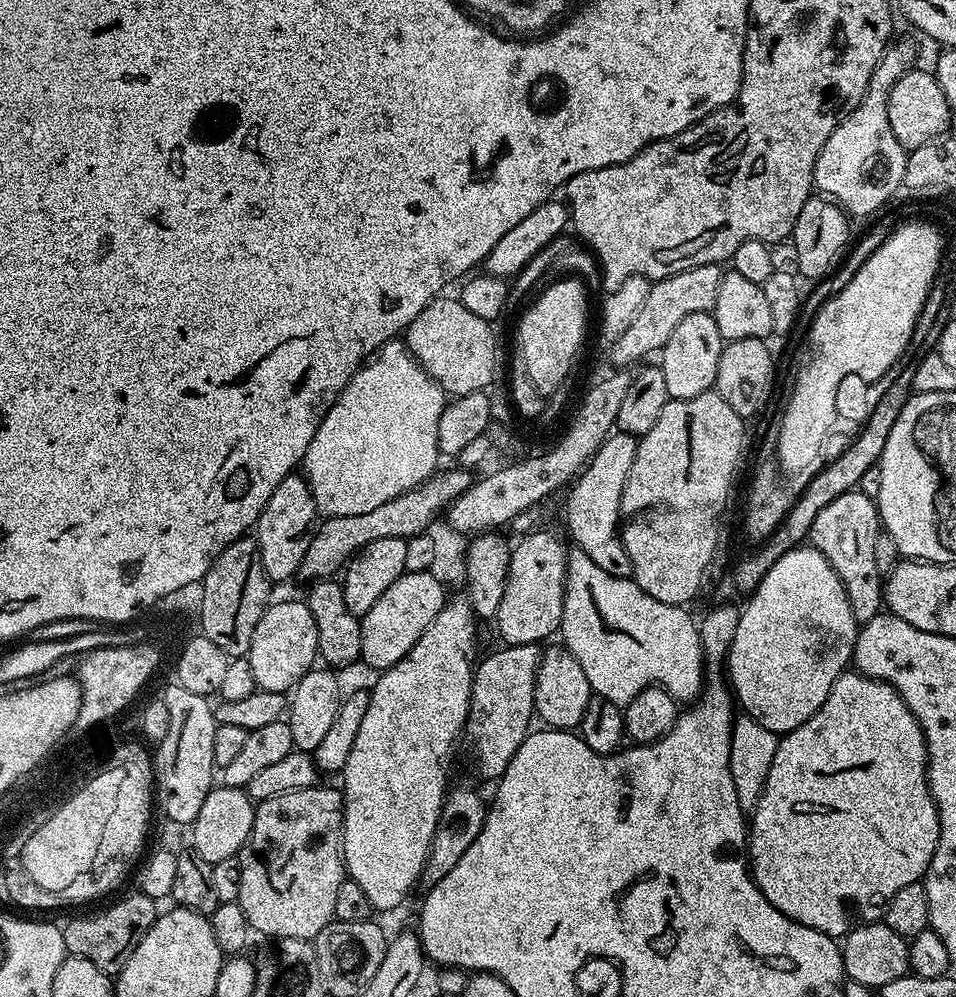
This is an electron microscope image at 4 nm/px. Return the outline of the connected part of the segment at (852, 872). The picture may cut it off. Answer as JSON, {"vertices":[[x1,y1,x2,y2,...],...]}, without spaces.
{"vertices":[[845,670,830,686,830,694,826,694,826,702,802,726,792,732,780,736,780,745,774,754,774,763,770,765,770,774,766,778,766,786,758,798,756,807,750,812,750,835,746,841,746,851,750,857,750,871,762,894,786,918,798,922,802,926,810,926,814,930,824,932,827,936,840,938,849,931,848,908,844,904,857,904,860,908,883,909,902,886,921,883,924,873,928,871,934,858,934,850,938,846,940,833,940,815,928,788,928,747,924,741,924,732,914,718,914,714,906,706,906,702,898,694,894,686,881,680,875,680,855,670]]}

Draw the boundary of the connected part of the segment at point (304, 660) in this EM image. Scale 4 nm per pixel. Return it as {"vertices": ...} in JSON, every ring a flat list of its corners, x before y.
{"vertices":[[303,599,284,600,281,604,269,603,254,630,246,659,259,691,287,693,306,673,312,671,319,650,318,626,307,603]]}

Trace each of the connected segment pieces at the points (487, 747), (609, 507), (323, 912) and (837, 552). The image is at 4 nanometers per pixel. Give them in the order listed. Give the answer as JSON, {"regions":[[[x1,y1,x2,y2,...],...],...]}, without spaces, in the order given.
{"regions":[[[540,644,505,645,501,649,482,658,473,671,471,708,464,731,472,739,477,770,492,781,504,773,531,729,530,720,535,715,534,686,542,655]],[[619,430,613,431,612,435,606,438,606,442,602,442,602,446,593,454,592,461,584,467,584,471,571,482,567,489,567,492,569,491,568,505,564,508,564,516,568,519,568,532,572,535,571,543,575,547,581,548,594,561,594,566,602,566,602,570,606,570,606,574,625,578,631,577,632,563,630,554,626,554,624,549,624,541,620,538,622,523,620,503,622,502,622,490,626,486,626,478,630,474,630,466,634,462,637,443,637,437]],[[313,786,294,790,293,792,277,792,274,796,268,796,255,805,256,817,252,823,252,833,248,835,248,843,240,849,238,853,238,863,240,866,240,885,238,886,238,903,248,919,249,929,253,933,261,932,264,936,271,938,298,938,299,940,315,941,318,933,331,924,335,917,335,903,338,897,339,887,346,879,346,869,344,866,344,793,339,787,320,788]],[[853,490,834,498,818,518,810,537,811,547,817,548,830,562,834,574,846,590,846,598,856,616,857,625,870,622,870,618,881,615,884,604,884,585,877,563,874,560,874,542,881,531,880,510,873,497]]]}

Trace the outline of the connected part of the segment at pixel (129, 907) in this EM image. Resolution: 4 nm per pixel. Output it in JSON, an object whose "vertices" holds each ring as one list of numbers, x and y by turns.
{"vertices":[[139,890,133,892,133,896,122,897,117,904,112,904,93,916,76,916,68,925,63,925,65,949,73,956,86,958,86,962,94,962,98,970,118,974,158,915,157,901,151,900]]}

